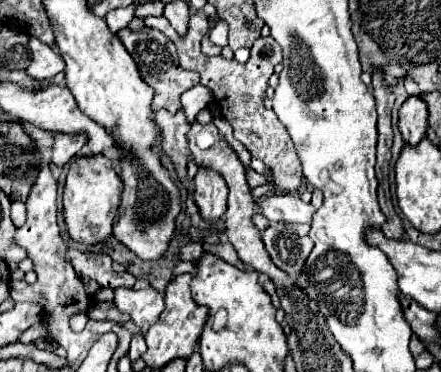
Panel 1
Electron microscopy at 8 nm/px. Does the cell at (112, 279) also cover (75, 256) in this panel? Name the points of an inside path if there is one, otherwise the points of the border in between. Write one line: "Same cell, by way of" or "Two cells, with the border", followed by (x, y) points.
Same cell, by way of (112, 278)

